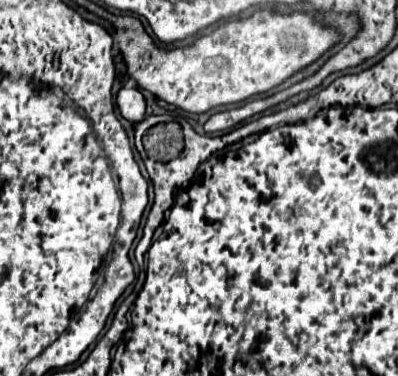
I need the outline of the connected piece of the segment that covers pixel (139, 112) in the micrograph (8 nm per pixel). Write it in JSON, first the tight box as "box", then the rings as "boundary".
{"box":[117,87,145,123],"boundary":[[[123,87],[117,95],[117,105],[121,115],[131,121],[131,123],[139,123],[145,119],[145,99],[137,89],[127,89]]]}

